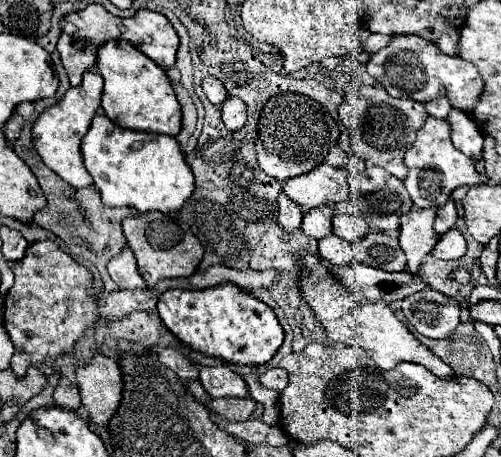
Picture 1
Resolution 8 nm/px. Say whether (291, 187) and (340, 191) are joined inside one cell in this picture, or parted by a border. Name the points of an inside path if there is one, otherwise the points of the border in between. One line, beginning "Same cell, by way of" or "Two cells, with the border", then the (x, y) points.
Same cell, by way of (337, 196)

